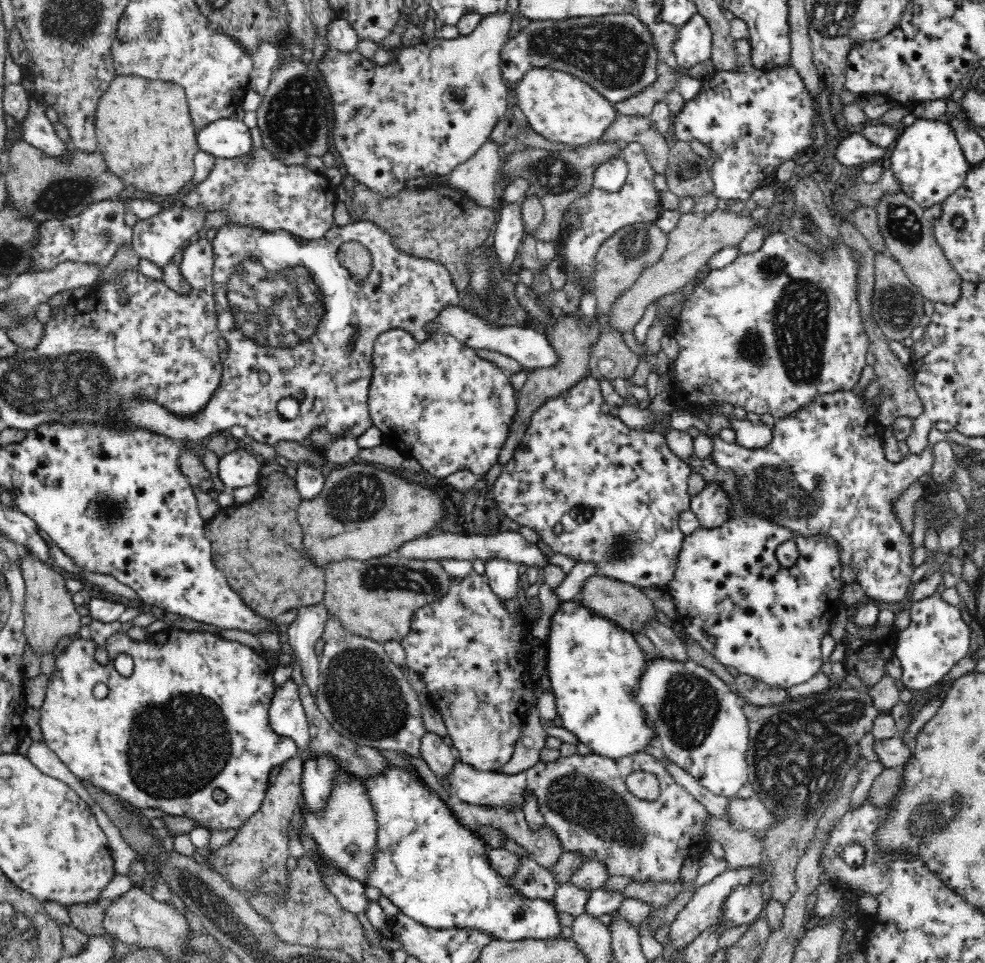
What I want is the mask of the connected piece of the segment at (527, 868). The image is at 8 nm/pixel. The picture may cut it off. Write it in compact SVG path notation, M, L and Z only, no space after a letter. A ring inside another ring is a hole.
M532 857L529 859L521 858L521 860L522 866L520 866L520 870L516 872L516 876L514 876L514 878L506 878L508 879L508 883L516 887L524 897L531 899L538 898L553 902L554 894L559 885L559 883L556 882L554 875L547 871L547 867L540 866Z

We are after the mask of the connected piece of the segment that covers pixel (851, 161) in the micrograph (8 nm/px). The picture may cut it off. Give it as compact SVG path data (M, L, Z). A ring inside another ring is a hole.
M860 133L845 136L836 146L833 156L845 169L857 169L871 163L885 162L890 148L880 148Z

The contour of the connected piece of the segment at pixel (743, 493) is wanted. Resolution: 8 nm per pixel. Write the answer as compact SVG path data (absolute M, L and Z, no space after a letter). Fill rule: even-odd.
M879 390L879 392L868 403L864 392L856 393L852 391L838 391L837 393L830 393L822 395L816 400L813 400L808 406L803 406L800 410L797 410L796 414L792 413L786 418L777 419L774 428L771 430L772 438L770 442L764 446L764 448L746 448L740 446L738 443L729 444L726 443L719 435L710 435L710 442L712 442L711 459L712 462L723 472L731 472L733 474L733 480L735 480L735 494L739 498L739 502L743 504L744 509L758 517L758 519L764 519L764 521L771 522L776 526L787 528L791 532L791 538L814 538L814 536L825 536L829 540L835 542L835 548L837 548L839 561L842 568L853 568L854 574L856 574L856 582L863 588L865 594L867 594L870 600L876 600L876 602L900 602L906 594L908 594L908 588L912 586L912 576L914 576L914 561L912 561L914 543L912 543L912 533L908 534L902 527L896 514L894 514L894 504L900 500L902 494L906 494L906 490L912 486L912 483L925 473L931 471L933 465L933 449L928 443L925 450L920 456L914 456L914 454L906 455L906 458L899 463L891 462L886 459L883 445L883 428L880 428L880 408L884 404L884 398L886 393Z

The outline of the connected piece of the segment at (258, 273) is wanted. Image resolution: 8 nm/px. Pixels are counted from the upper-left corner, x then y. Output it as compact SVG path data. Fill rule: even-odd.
M356 221L346 226L332 226L331 230L318 240L302 240L285 231L275 231L274 233L262 233L258 230L242 229L241 226L231 226L231 224L224 224L219 227L216 237L212 240L212 249L214 252L214 268L213 268L213 282L215 283L215 308L217 317L217 330L221 334L221 338L225 338L228 342L227 350L223 353L223 372L220 384L212 393L210 400L198 411L191 415L176 415L176 413L168 410L162 404L156 403L150 397L128 397L119 402L119 405L107 414L107 420L116 420L129 422L131 426L140 427L149 431L154 431L158 434L164 434L177 440L203 440L206 439L212 432L226 430L235 424L243 426L247 434L252 436L258 442L266 442L274 446L278 441L289 440L296 441L308 448L312 449L312 445L308 440L308 433L315 426L327 428L332 436L332 440L342 437L350 437L357 439L358 436L364 434L368 428L372 427L372 421L367 407L367 394L370 387L370 380L372 380L372 364L373 344L380 333L394 327L402 327L418 339L424 342L427 338L431 338L434 333L428 329L428 324L434 322L440 314L440 310L444 306L456 306L460 302L460 294L458 287L454 285L453 275L448 271L448 268L440 262L426 260L422 258L415 258L404 252L401 252L393 242L390 234L387 234L382 227L376 226L370 221ZM356 242L368 253L372 258L372 270L364 282L357 282L353 275L340 263L337 262L337 254L345 243ZM285 396L292 396L298 399L300 403L299 415L294 420L282 419L276 412L276 404L281 398Z

